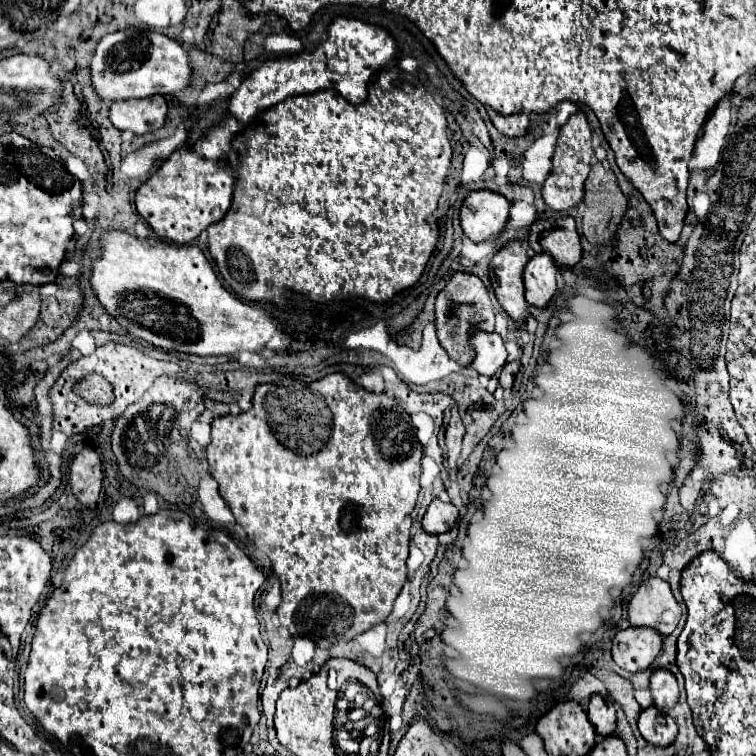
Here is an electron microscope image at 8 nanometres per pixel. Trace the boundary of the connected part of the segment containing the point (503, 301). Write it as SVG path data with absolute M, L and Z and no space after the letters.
M511 242L491 260L491 270L497 278L497 284L493 284L495 296L513 322L525 322L529 316L523 288L523 268L527 260L529 258L521 242Z

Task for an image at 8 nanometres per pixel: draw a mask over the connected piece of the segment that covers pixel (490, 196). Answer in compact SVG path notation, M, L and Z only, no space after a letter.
M477 190L461 206L461 226L469 240L485 242L499 234L509 220L511 202L495 192Z

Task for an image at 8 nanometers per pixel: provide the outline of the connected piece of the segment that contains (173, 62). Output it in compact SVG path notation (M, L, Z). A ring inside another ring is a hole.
M123 28L103 36L91 62L95 92L103 100L129 100L153 94L173 94L189 86L191 64L183 44L149 28Z

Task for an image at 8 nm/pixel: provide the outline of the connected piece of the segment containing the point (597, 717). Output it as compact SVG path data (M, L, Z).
M599 694L591 696L587 716L589 716L591 724L597 728L597 734L603 736L603 738L611 736L617 728L617 724L615 724L615 706Z

